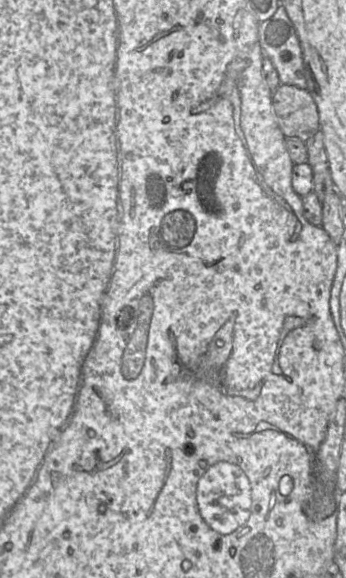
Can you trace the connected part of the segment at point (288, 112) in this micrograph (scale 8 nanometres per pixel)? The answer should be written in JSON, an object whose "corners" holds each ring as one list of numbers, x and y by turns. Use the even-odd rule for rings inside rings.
{"corners":[[280,84,272,95,277,124,286,138,306,141,320,129,320,113,313,95,295,86]]}

